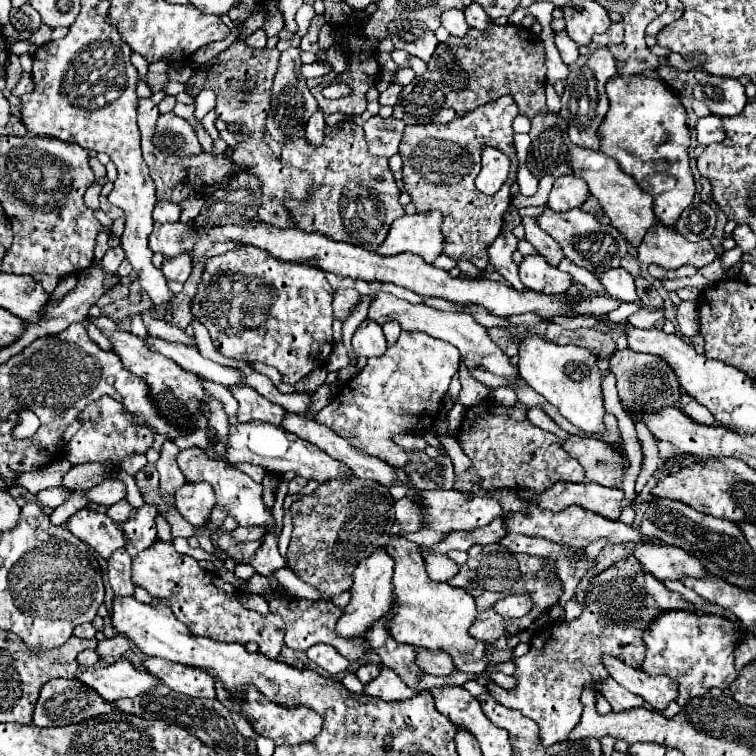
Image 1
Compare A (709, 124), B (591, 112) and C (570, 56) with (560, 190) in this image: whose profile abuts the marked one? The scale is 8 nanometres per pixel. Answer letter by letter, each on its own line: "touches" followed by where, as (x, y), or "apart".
A: apart
B: apart
C: apart

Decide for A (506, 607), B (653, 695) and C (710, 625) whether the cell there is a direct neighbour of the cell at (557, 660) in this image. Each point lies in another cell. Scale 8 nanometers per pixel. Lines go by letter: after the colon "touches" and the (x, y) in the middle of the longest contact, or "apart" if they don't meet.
A: apart
B: touches (616, 658)
C: touches (650, 623)

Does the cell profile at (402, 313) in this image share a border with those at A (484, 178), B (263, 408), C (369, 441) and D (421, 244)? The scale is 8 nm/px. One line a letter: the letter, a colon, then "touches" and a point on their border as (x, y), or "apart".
A: apart
B: apart
C: touches (435, 338)
D: apart

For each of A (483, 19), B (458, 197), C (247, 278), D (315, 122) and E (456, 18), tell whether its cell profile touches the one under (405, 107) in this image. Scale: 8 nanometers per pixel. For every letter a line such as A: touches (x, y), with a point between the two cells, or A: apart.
A: touches (489, 26)
B: touches (470, 110)
C: apart
D: apart
E: touches (461, 36)

